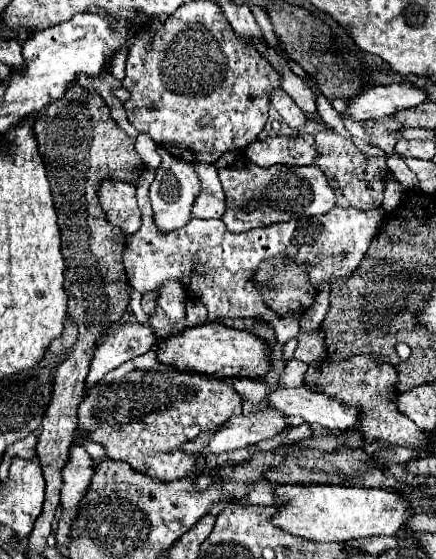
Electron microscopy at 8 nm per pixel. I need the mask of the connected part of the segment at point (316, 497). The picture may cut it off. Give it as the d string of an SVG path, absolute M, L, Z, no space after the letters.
M277 485L275 495L279 497L279 503L275 505L277 513L271 517L271 523L295 537L321 543L343 543L371 535L395 535L397 529L405 527L405 519L409 517L407 503L399 497L399 493L385 489L341 485Z

